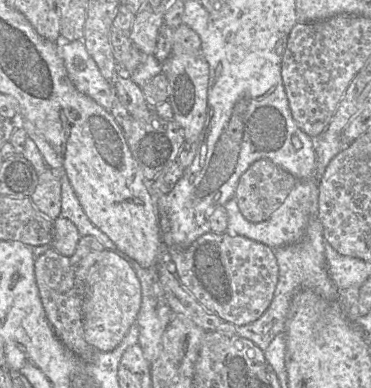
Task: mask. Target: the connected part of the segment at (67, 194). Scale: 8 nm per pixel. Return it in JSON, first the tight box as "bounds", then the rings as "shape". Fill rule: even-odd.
{"bounds":[59,170,117,251],"shape":[[[64,170],[59,172],[61,181],[61,213],[60,216],[71,220],[81,236],[96,237],[105,249],[117,251],[111,239],[98,229],[84,212]]]}

